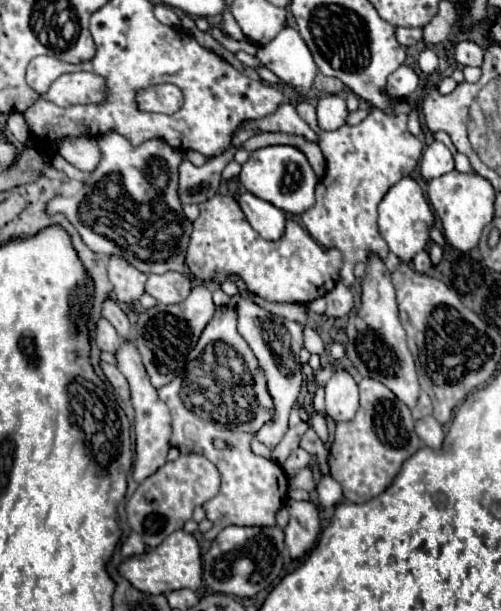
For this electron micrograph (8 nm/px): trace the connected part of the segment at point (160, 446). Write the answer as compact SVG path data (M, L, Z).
M123 341L119 351L115 351L117 367L125 375L131 387L131 403L135 409L135 463L133 463L133 479L141 483L151 477L163 463L167 461L169 451L169 435L171 435L171 415L167 405L157 397L157 389L149 383L149 375L141 363L141 355L133 341Z

